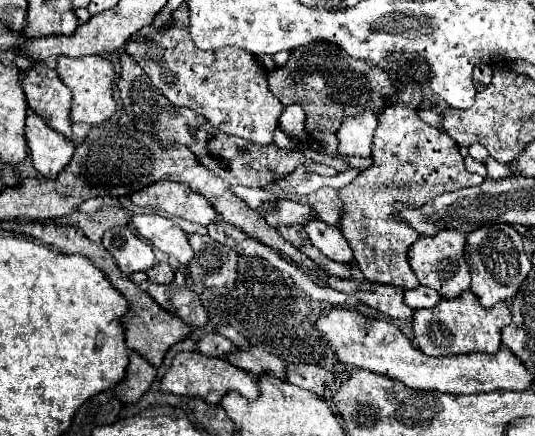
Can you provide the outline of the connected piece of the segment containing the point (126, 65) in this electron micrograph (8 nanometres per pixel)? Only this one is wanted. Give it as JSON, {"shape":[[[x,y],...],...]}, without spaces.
{"shape":[[[121,54],[119,66],[121,66],[121,74],[119,74],[117,86],[121,92],[123,108],[125,108],[127,116],[135,122],[135,128],[143,130],[145,134],[153,134],[153,136],[161,138],[163,146],[169,146],[171,142],[187,146],[195,154],[195,158],[199,160],[201,166],[205,166],[207,170],[213,170],[213,174],[221,176],[227,184],[241,184],[247,188],[265,188],[267,184],[275,182],[275,178],[271,178],[271,174],[287,176],[303,162],[321,162],[321,164],[335,168],[338,172],[347,170],[346,164],[342,160],[327,156],[323,152],[317,152],[311,146],[305,146],[303,150],[279,150],[275,144],[259,146],[259,144],[247,142],[243,138],[229,136],[229,134],[217,130],[215,126],[211,126],[207,122],[207,118],[203,118],[201,114],[195,114],[195,110],[179,108],[179,106],[167,102],[167,98],[163,98],[161,90],[151,86],[151,80],[147,78],[147,74],[143,74],[139,64],[129,54]]]}

